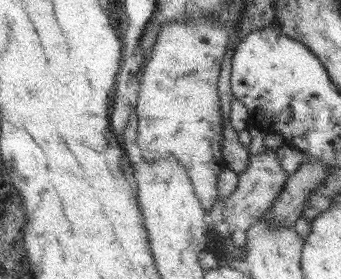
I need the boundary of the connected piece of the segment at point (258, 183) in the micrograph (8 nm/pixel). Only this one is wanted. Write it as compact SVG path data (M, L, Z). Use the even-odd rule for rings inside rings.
M265 146L262 153L250 154L248 166L245 171L238 174L236 190L224 201L223 211L231 211L231 218L225 219L223 225L213 226L216 230L215 239L223 241L231 238L234 231L246 231L246 229L265 212L269 212L276 199L284 188L288 175L279 162L277 150Z

